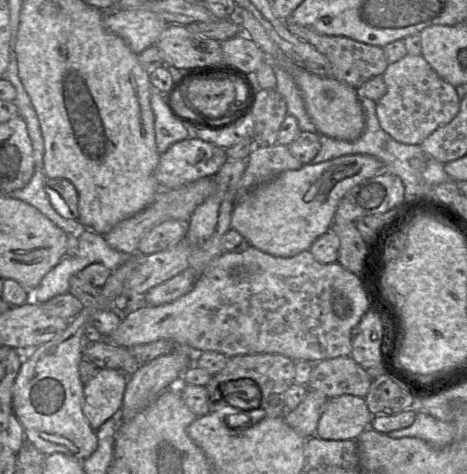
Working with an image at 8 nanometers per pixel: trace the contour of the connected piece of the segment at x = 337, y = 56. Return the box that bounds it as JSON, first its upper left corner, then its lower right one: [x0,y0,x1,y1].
[285,20,389,90]

